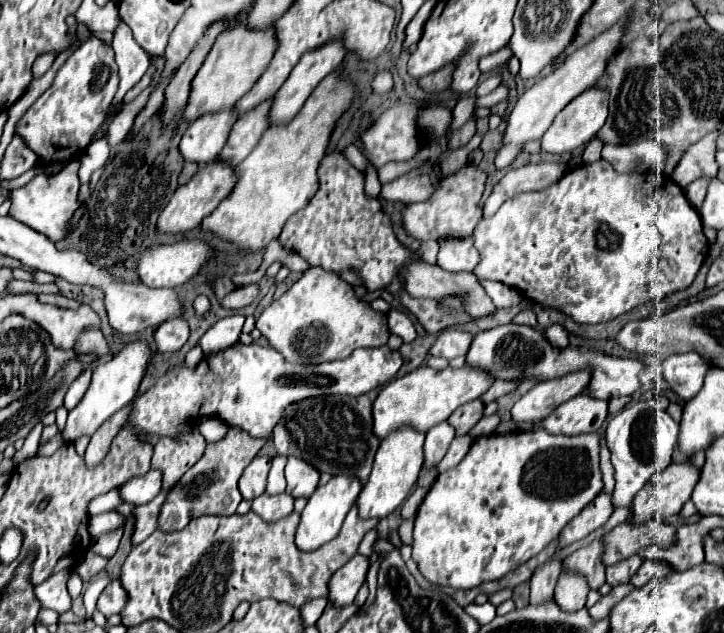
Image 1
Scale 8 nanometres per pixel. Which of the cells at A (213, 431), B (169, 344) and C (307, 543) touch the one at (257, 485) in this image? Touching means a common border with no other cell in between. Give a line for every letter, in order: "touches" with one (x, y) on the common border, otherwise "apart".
A: apart
B: apart
C: apart

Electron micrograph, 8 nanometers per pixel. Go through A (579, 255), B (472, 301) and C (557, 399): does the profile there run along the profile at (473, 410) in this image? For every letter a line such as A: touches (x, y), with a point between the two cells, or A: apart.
A: apart
B: apart
C: apart

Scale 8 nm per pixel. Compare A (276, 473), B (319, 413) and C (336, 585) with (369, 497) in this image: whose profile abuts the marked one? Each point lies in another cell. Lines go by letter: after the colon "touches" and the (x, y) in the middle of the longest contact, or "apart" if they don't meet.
A: apart
B: touches (372, 462)
C: apart

